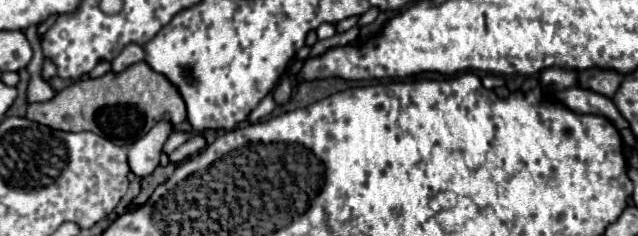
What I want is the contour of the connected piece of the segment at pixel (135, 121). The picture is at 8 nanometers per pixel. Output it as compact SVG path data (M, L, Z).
M138 62L128 66L120 74L106 72L100 78L78 80L60 90L52 100L42 104L30 104L26 118L54 130L90 130L96 134L104 134L104 138L108 138L110 142L128 148L160 120L170 120L172 124L184 122L186 106L176 86L172 86L172 82L164 78L164 74L154 72L146 62Z

